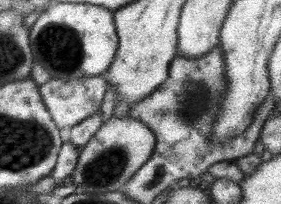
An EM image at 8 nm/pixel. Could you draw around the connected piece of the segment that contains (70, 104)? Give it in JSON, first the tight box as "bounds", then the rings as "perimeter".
{"bounds":[38,75,110,129],"perimeter":[[[104,75],[83,77],[78,79],[50,78],[48,82],[38,86],[38,93],[42,103],[46,105],[48,113],[52,115],[52,122],[58,129],[74,128],[88,116],[101,113],[100,107],[106,90],[110,87]]]}

